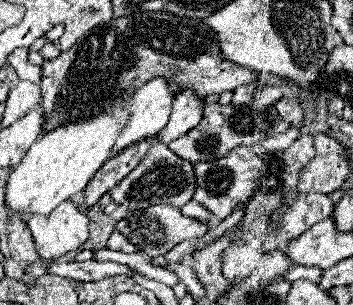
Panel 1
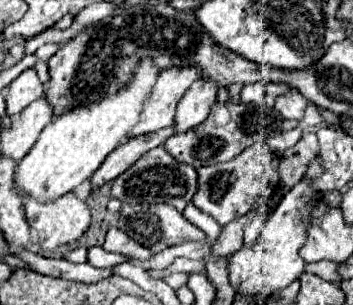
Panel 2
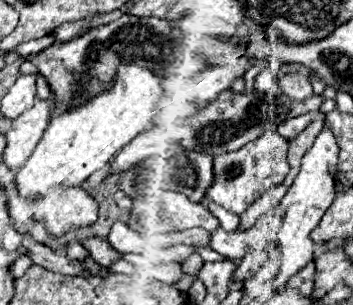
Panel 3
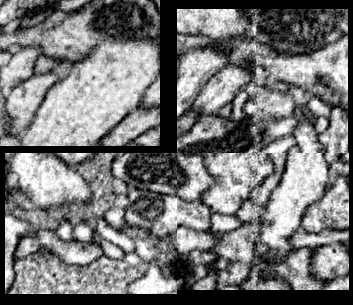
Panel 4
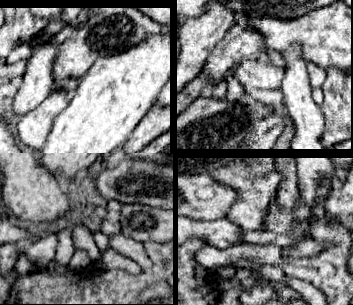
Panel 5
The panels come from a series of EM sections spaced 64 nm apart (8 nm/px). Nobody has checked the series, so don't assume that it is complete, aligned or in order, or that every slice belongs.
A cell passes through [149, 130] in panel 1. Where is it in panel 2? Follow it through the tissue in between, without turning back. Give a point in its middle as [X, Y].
[160, 113]

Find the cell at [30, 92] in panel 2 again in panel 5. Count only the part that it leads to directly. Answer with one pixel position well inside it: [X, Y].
[40, 80]

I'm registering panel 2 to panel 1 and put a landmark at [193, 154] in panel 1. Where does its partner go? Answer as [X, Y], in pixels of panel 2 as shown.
[193, 155]

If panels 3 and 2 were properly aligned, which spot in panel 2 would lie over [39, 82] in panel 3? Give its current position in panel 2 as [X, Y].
[48, 68]

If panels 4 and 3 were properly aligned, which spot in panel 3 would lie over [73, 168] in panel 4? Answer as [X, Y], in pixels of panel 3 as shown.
[76, 179]

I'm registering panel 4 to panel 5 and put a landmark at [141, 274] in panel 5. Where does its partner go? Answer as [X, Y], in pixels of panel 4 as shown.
[137, 261]

